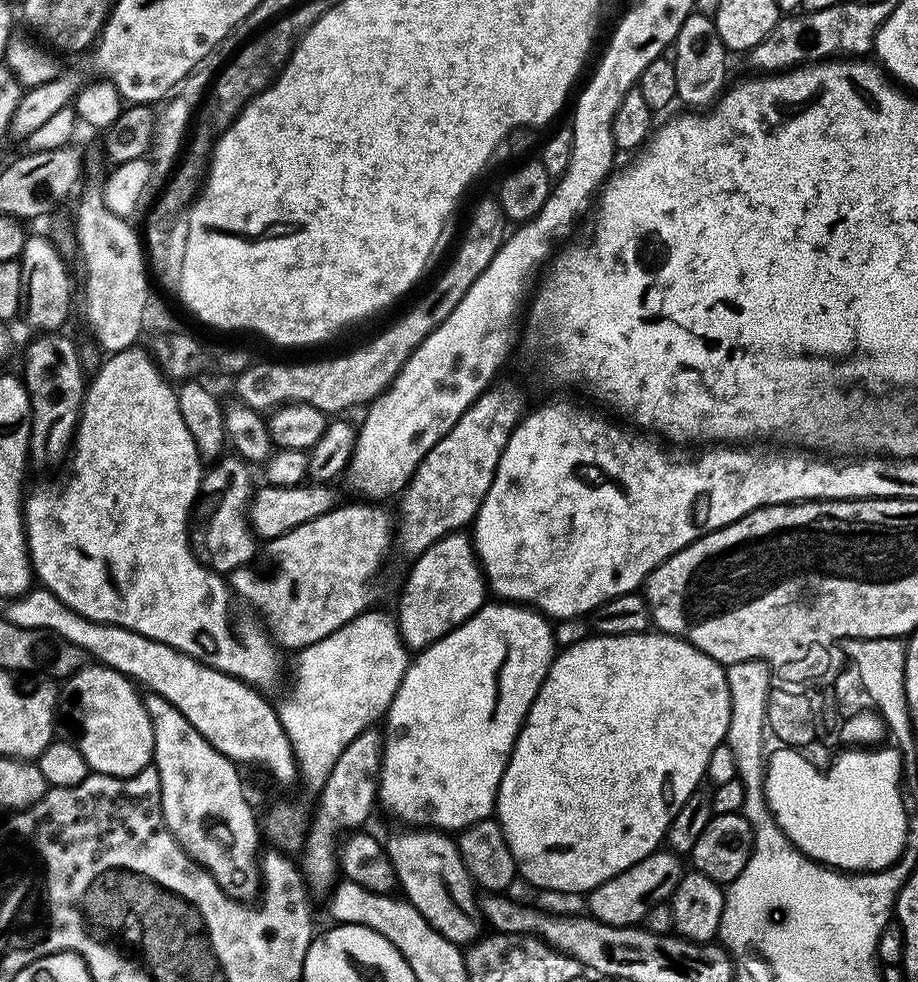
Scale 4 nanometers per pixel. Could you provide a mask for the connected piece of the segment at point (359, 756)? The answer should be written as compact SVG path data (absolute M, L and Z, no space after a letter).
M370 727L362 734L358 734L358 738L354 738L354 742L350 742L350 746L346 746L346 750L342 750L342 758L338 758L338 762L334 762L334 770L330 770L330 778L326 778L324 787L319 789L320 805L316 808L316 817L310 820L310 827L307 829L304 838L302 845L304 857L299 857L298 860L299 867L304 874L304 883L313 893L324 891L324 893L327 893L337 879L340 832L348 834L361 826L367 825L364 823L371 818L372 807L374 809L377 807L380 790L380 760L383 757L384 737L375 727Z

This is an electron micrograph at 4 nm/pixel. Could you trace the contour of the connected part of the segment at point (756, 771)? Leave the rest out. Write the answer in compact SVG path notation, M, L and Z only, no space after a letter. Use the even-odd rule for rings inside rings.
M743 660L727 665L728 685L730 686L730 726L726 743L734 750L736 775L746 790L746 798L754 798L754 790L766 794L764 775L766 773L766 751L764 752L764 734L766 736L767 694L770 689L768 672L770 668L762 660Z

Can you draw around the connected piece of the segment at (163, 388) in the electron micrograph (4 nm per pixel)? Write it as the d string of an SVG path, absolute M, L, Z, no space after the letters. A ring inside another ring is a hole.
M133 346L121 352L111 353L107 357L108 361L97 370L96 377L93 380L91 377L87 381L84 404L80 408L80 422L76 425L74 443L70 449L70 459L67 461L68 481L65 482L64 488L51 488L48 484L40 484L33 492L31 489L25 495L24 533L28 539L28 557L32 563L35 579L43 587L49 588L67 608L94 622L129 628L146 638L175 648L185 656L201 660L214 670L243 680L245 684L250 684L257 690L268 690L264 688L272 688L280 680L281 649L258 619L255 611L249 610L241 603L236 593L232 591L229 581L221 573L213 572L202 560L200 564L199 558L192 553L192 548L188 545L188 515L192 512L192 503L195 502L196 495L202 492L202 459L179 410L177 389L160 372L153 357L145 349L144 352L140 346Z

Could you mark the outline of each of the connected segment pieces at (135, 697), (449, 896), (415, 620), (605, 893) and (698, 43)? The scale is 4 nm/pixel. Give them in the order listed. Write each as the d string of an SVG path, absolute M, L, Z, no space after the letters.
M89 666L67 677L63 684L62 704L72 708L72 716L80 727L78 747L93 773L137 776L143 768L152 764L154 730L141 693L133 681L113 668Z
M440 830L400 831L404 832L396 832L386 840L386 847L399 887L404 887L403 895L438 934L455 944L471 945L481 935L482 913L477 889L462 862L457 841Z
M463 531L450 532L420 556L415 557L408 581L400 592L400 609L394 619L400 625L404 647L423 650L450 634L462 622L466 622L486 603L486 581L472 547L471 535Z
M657 850L650 853L634 866L619 872L614 878L602 882L587 893L589 908L587 911L604 924L623 928L639 925L651 908L671 901L686 871L685 865L680 865L680 860L681 857L671 850Z
M697 12L688 15L672 47L672 61L677 75L677 99L692 107L689 108L692 110L713 107L728 84L726 58L728 51L717 32L715 19Z

